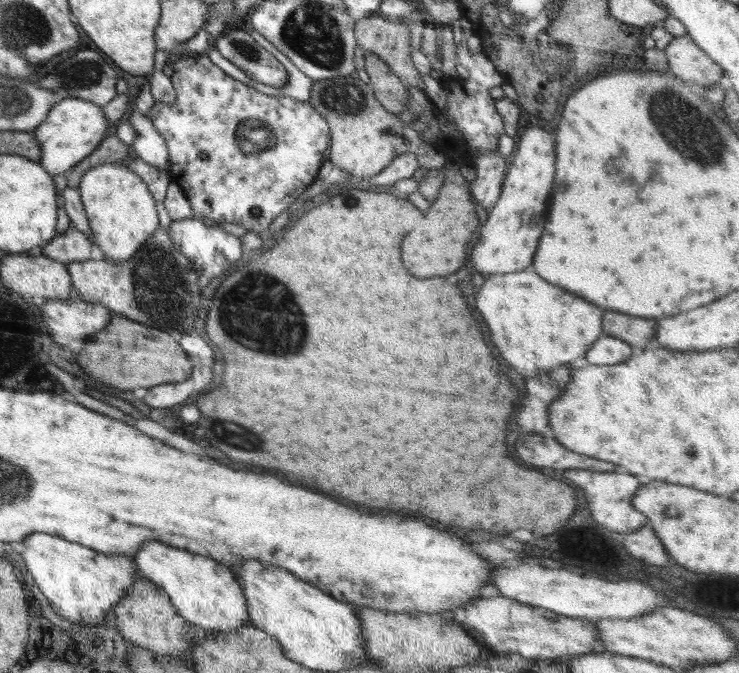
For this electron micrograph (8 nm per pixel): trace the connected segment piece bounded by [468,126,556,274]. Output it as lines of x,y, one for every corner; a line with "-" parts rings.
530,126
520,137
516,155
507,168
501,198
488,212
480,239
470,256
474,268
482,274
506,274
524,270
532,260
548,218
550,192
556,169
556,137
542,127

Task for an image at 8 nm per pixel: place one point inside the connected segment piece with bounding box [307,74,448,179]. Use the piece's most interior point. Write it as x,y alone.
364,137

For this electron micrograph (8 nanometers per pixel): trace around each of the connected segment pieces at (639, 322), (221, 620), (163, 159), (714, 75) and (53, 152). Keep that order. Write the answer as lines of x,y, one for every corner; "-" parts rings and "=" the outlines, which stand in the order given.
606,312
602,320
602,332
604,335
618,337
633,347
646,349
654,341
656,320
622,312
=
146,540
133,555
140,574
161,588
170,598
178,614
197,625
203,634
230,631
250,622
248,606
229,567
213,558
193,554
164,541
=
134,110
133,114
128,116
126,122
134,125
134,128
138,131
138,138
132,142
132,148
134,148
138,159
158,168
158,171
164,172
168,176
171,170
170,166
172,166
168,147
164,138
153,127
151,120
138,110
=
688,34
675,37
663,52
669,63
669,70
699,90
719,84
722,80
722,68
716,65
=
68,98
57,102
46,116
46,120
33,131
34,137
42,145
42,156
38,163
52,177
67,173
98,148
98,144
106,138
110,126
112,123
106,119
103,108
90,100

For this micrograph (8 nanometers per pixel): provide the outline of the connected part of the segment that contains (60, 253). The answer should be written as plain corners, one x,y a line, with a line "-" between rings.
70,224
62,234
56,234
50,242
43,246
46,257
66,263
90,259
92,243
85,234

